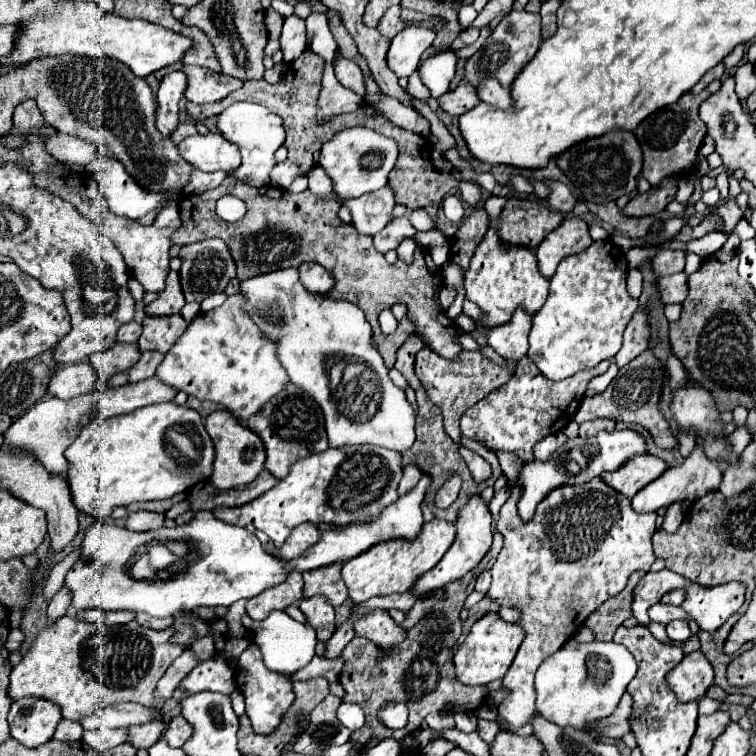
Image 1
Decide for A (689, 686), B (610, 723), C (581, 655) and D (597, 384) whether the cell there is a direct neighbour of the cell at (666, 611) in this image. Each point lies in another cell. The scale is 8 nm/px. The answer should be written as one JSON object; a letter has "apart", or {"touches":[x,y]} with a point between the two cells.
{"A":"apart","B":"apart","C":"apart","D":"apart"}

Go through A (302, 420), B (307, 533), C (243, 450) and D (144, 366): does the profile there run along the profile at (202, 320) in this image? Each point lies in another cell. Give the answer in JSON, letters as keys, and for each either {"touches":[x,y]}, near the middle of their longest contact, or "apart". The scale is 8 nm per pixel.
{"A":{"touches":[267,401]},"B":"apart","C":{"touches":[234,415]},"D":{"touches":[159,364]}}

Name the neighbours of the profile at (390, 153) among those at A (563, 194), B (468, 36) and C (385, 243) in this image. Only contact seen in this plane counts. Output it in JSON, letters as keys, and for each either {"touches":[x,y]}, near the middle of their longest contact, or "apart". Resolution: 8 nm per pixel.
{"A":"apart","B":"apart","C":"apart"}

